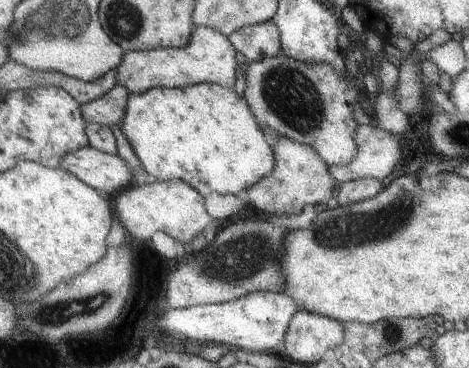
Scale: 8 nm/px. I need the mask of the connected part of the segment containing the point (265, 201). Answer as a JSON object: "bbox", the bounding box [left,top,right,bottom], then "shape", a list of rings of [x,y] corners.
{"bbox":[245,137,335,217],"shape":[[[277,137],[275,143],[275,169],[263,177],[263,181],[257,181],[251,185],[251,189],[245,189],[249,203],[271,217],[289,217],[289,215],[299,215],[305,205],[317,205],[317,203],[327,203],[331,195],[335,195],[335,179],[331,179],[327,163],[319,159],[315,149],[289,141],[285,137]]]}

